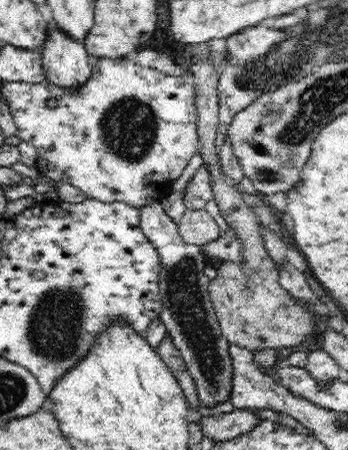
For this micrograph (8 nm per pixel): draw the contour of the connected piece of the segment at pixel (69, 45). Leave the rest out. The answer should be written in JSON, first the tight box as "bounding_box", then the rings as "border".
{"bounding_box":[39,27,92,87],"border":[[[49,27],[39,53],[47,80],[60,87],[76,87],[92,73],[92,58],[85,45],[63,29]]]}

